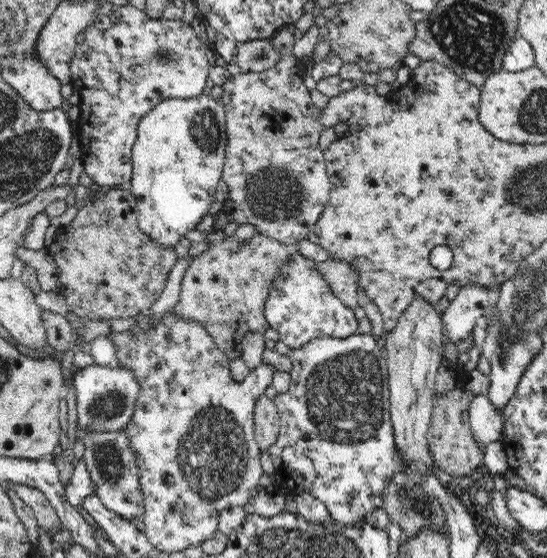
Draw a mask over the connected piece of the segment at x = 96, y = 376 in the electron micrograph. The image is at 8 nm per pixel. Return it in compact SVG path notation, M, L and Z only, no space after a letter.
M92 364L78 369L74 374L78 427L83 431L119 432L131 423L135 402L139 398L139 382L133 371L123 367L107 367Z

